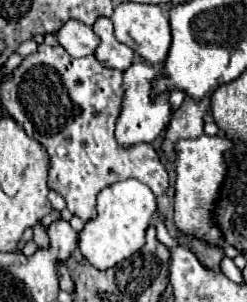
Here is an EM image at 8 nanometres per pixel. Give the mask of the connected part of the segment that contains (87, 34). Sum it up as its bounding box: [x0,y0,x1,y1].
[58,20,98,58]

